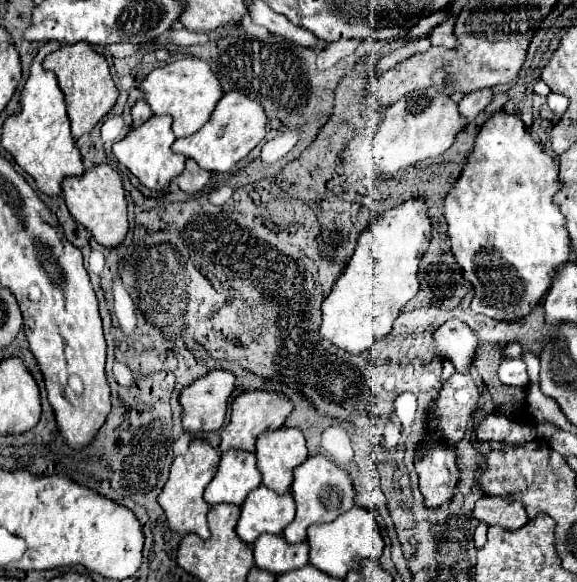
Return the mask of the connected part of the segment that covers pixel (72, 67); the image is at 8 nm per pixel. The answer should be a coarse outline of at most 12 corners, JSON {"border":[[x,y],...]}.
{"border":[[89,43],[45,57],[65,93],[75,139],[113,109],[107,59]]}

